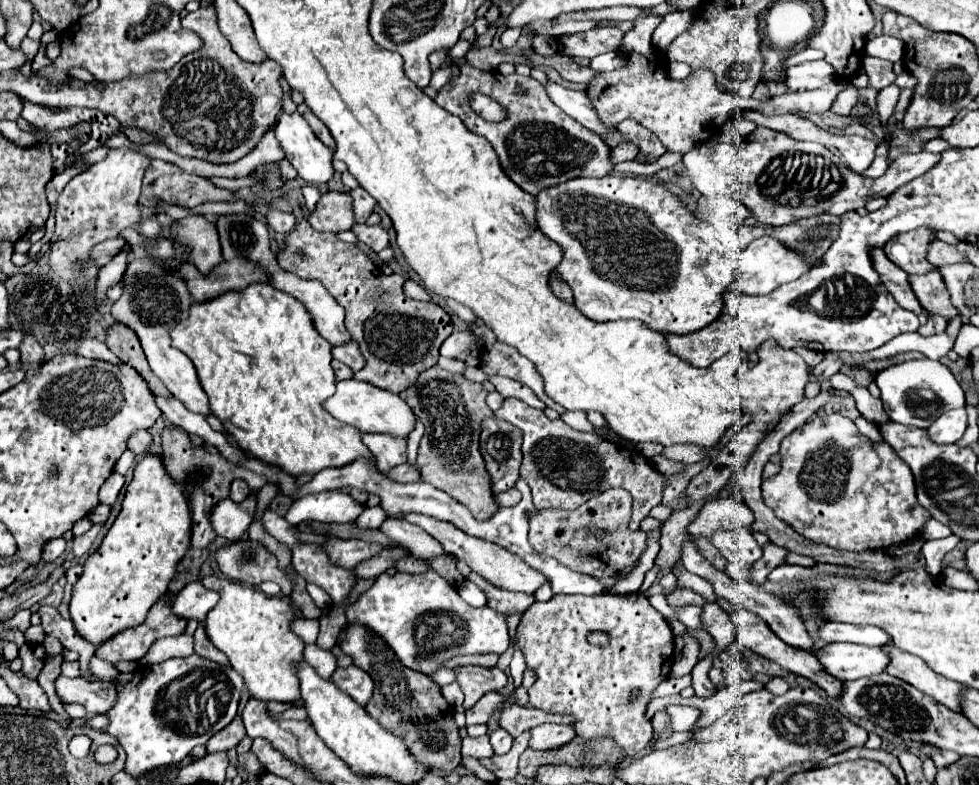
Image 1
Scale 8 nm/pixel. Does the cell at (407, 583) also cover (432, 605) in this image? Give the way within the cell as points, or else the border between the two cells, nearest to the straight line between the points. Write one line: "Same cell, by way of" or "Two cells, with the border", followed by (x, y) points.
Same cell, by way of (421, 595)

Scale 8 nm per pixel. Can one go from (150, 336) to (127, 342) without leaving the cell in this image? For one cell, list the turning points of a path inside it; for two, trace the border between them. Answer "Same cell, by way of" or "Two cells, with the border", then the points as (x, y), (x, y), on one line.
Two cells, with the border (113, 321), (122, 322), (125, 326), (130, 326), (135, 331), (151, 370), (163, 381), (171, 396)

